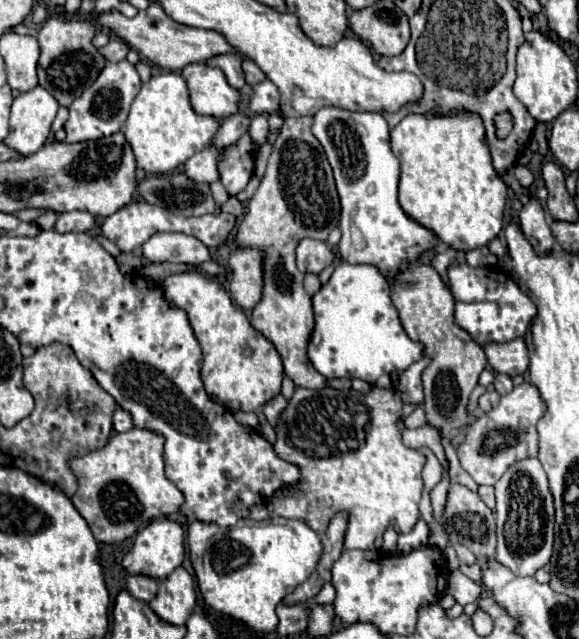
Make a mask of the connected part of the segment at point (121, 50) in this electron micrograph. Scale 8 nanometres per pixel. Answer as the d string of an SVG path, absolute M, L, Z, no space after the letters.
M110 36L110 42L100 48L100 54L110 62L120 62L126 58L128 50L130 50L128 44L124 44L122 40L116 40L116 36Z

